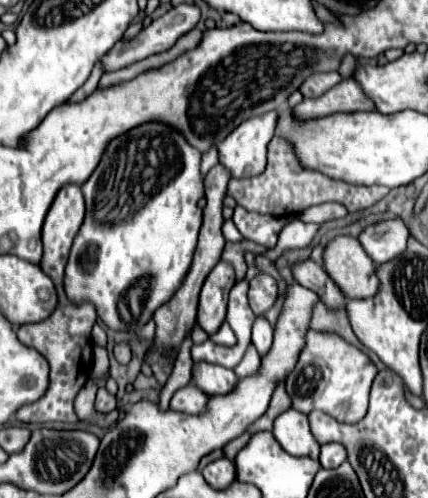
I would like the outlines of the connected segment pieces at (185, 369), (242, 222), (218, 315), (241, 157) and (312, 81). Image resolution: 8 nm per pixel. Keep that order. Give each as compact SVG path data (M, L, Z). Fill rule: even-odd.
M187 337L183 343L181 343L181 349L179 349L179 357L175 361L175 367L173 367L173 373L169 377L169 381L165 383L165 387L161 389L161 395L159 395L159 409L161 411L169 411L169 401L173 397L173 393L185 385L191 383L191 367L193 367L193 361L191 361L191 355L189 355L189 349L191 349L193 341Z
M237 205L235 213L233 213L233 223L241 231L243 237L247 237L267 249L273 249L277 244L279 231L287 223L287 219L285 217L275 219L275 217L267 217L261 213L249 213Z
M219 261L207 275L199 297L197 321L207 333L215 333L227 315L229 291L235 285L235 269L229 261Z
M277 111L251 117L217 145L219 163L231 171L231 177L253 177L265 169L267 145L275 135L277 119Z
M337 71L331 73L313 73L313 77L307 77L307 81L301 85L303 97L319 97L323 95L329 87L337 85L341 81L341 75Z

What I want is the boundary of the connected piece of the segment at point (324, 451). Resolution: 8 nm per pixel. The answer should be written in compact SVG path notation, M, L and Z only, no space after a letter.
M325 443L325 445L321 445L319 461L321 461L323 469L335 469L345 459L347 459L347 453L345 453L343 445L339 445L339 443Z

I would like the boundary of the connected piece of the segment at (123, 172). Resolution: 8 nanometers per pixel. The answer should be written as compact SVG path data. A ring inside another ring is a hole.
M149 121L131 129L129 135L119 135L111 139L97 169L81 185L87 203L87 215L81 231L73 241L71 257L65 267L65 291L69 299L75 303L91 301L97 307L97 315L101 317L101 321L115 331L141 329L153 317L157 307L169 301L169 297L179 289L183 277L189 271L201 227L201 209L197 201L205 195L203 181L201 151L193 149L185 141L183 133L171 125L165 125L161 121ZM125 201L131 201L131 209L125 219L109 221L101 217L99 211L107 203L121 205ZM123 307L133 319L129 325L123 321Z

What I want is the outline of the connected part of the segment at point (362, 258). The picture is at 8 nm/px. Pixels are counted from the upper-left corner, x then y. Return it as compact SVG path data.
M335 237L325 249L325 271L349 299L375 297L379 289L377 265L353 237Z

